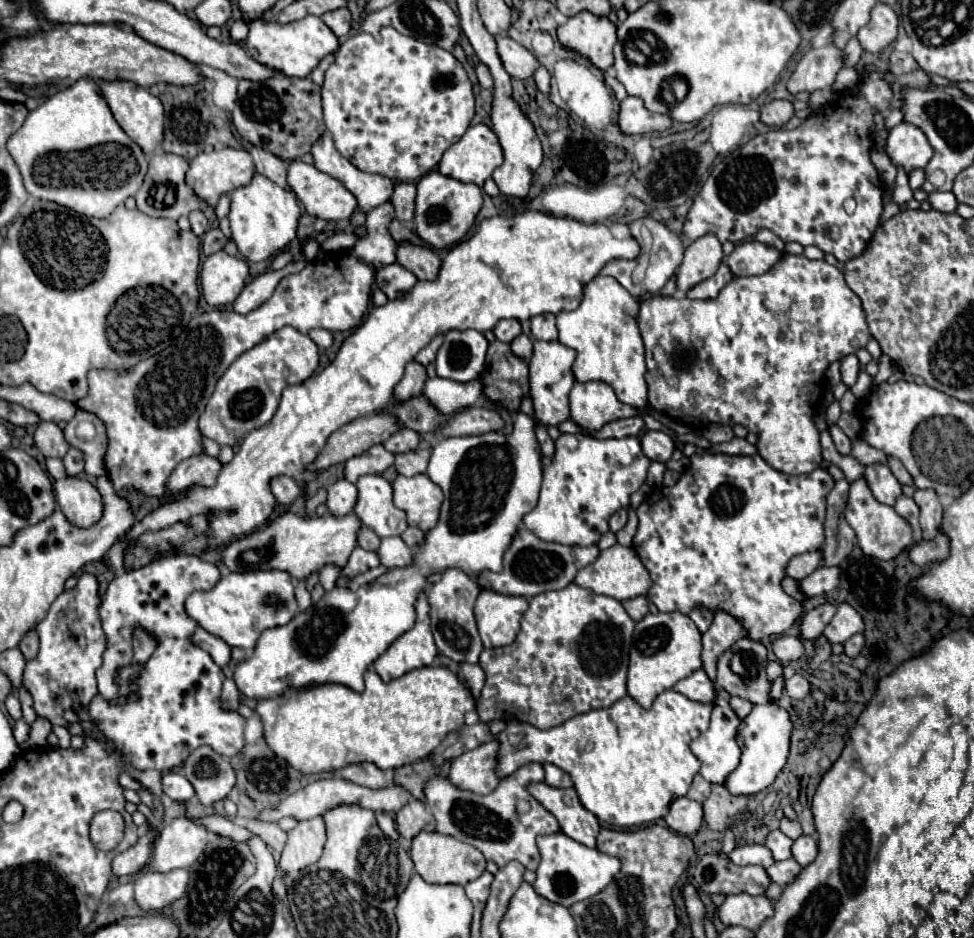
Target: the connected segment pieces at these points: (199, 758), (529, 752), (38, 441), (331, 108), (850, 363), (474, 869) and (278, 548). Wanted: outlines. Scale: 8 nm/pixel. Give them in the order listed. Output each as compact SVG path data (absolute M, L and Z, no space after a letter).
M207 746L191 752L183 764L183 772L205 806L223 800L235 786L235 772L231 764L223 762L223 758Z
M665 690L655 698L655 702L649 710L641 708L635 700L625 696L609 708L577 714L571 720L563 722L561 726L549 728L549 730L539 730L531 724L513 720L497 736L499 754L497 754L495 772L499 778L507 778L523 764L551 762L551 764L563 768L571 776L581 804L589 812L593 812L599 820L603 820L605 824L609 824L613 828L649 824L649 822L655 822L655 820L667 816L671 802L675 798L687 794L687 790L693 782L693 776L701 768L701 762L689 750L689 744L703 730L707 730L709 714L711 714L711 706L693 702L675 690Z
M39 422L35 430L35 446L41 450L45 458L51 458L51 456L63 458L65 452L69 450L63 430L57 426L57 422Z
M385 26L377 36L359 32L347 38L335 56L335 62L325 72L323 116L337 150L355 168L377 172L391 180L417 180L431 172L433 166L439 164L443 152L469 128L475 114L473 86L463 64L449 50L399 34L395 28Z
M849 354L849 356L845 356L843 360L841 360L841 376L843 376L843 382L847 384L847 386L851 386L851 384L855 384L855 380L857 380L857 374L859 374L859 360L857 360L857 356L855 354Z
M419 832L411 842L409 856L415 864L415 872L429 884L459 884L459 886L465 886L467 882L479 878L481 872L485 870L485 858L475 846L461 842L453 836L443 836L439 832Z
M283 514L269 522L265 528L255 530L243 540L235 540L223 550L223 564L231 572L249 572L249 570L285 570L297 580L305 580L313 572L321 572L323 566L333 564L343 568L357 548L357 532L361 528L361 520L355 514L347 514L343 518L335 518L331 514L321 518L301 518L295 514Z

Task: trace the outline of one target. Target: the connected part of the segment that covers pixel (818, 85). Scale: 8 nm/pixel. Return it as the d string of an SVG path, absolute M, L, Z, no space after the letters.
M833 44L809 50L797 62L797 66L787 82L787 90L791 94L799 94L803 90L813 92L813 90L829 88L835 80L835 74L841 68L841 62L843 62L841 56L843 56L843 52L839 48L835 48Z

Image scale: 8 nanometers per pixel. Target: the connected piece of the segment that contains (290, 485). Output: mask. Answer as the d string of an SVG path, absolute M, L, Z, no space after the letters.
M279 476L279 480L275 480L275 484L271 484L271 490L275 492L277 502L283 506L293 504L301 496L299 484L295 484L295 480L287 480L287 476Z

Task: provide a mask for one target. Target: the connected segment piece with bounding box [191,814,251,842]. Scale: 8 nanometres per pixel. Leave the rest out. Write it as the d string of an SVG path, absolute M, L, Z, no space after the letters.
M207 814L207 816L201 816L201 818L191 818L195 824L207 828L209 832L215 832L219 836L225 836L225 838L231 838L235 842L245 842L251 838L251 832L239 824L235 824L233 820L221 816L221 814Z

